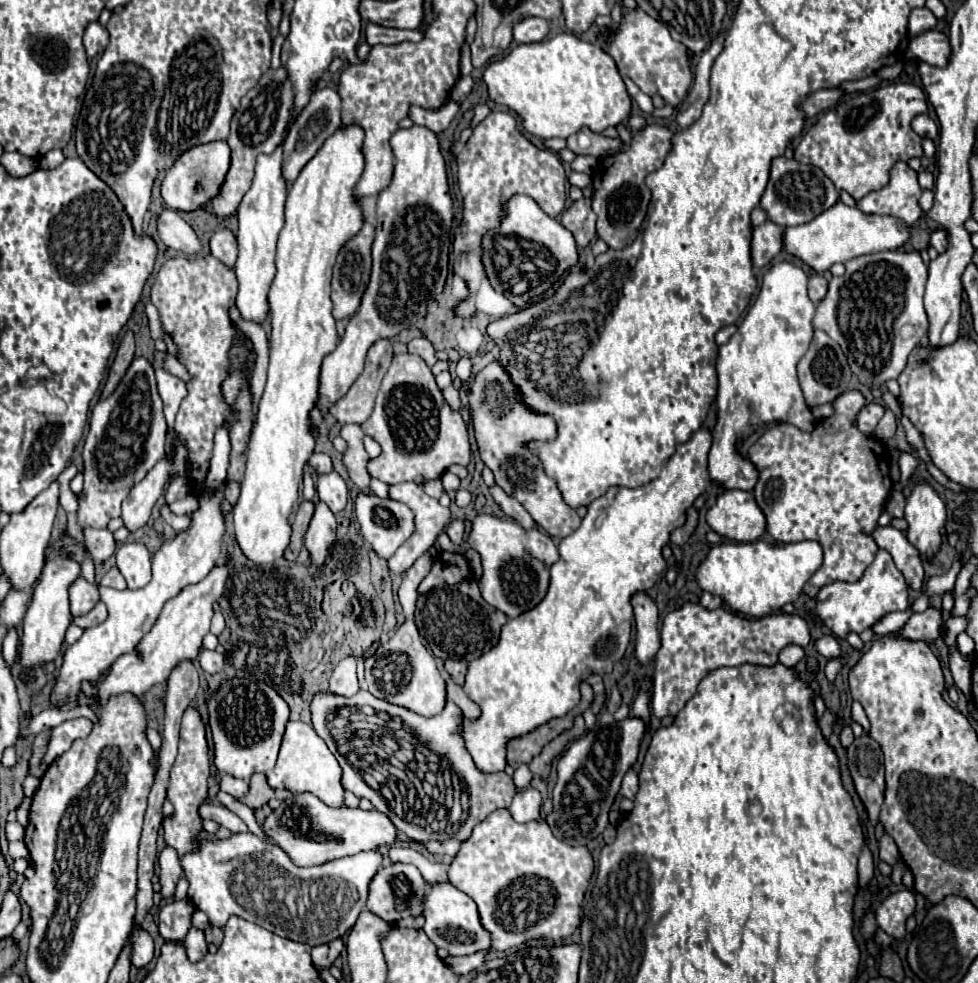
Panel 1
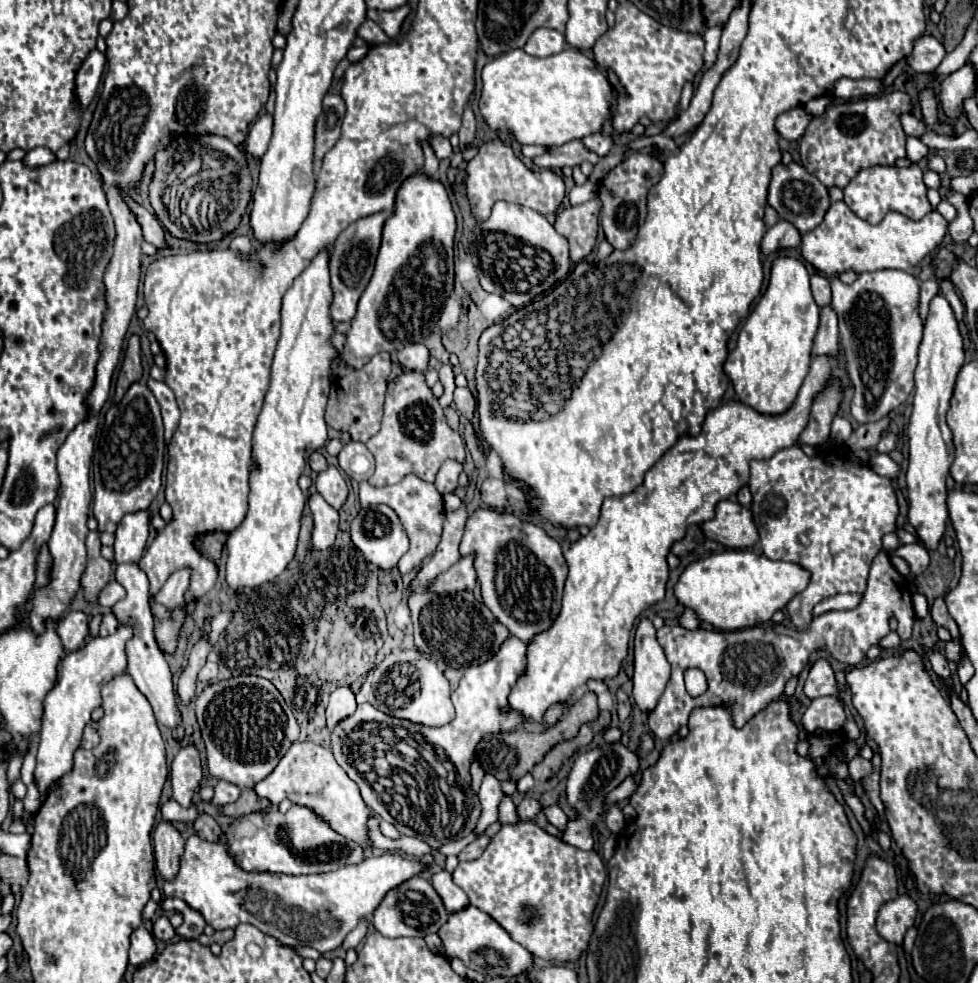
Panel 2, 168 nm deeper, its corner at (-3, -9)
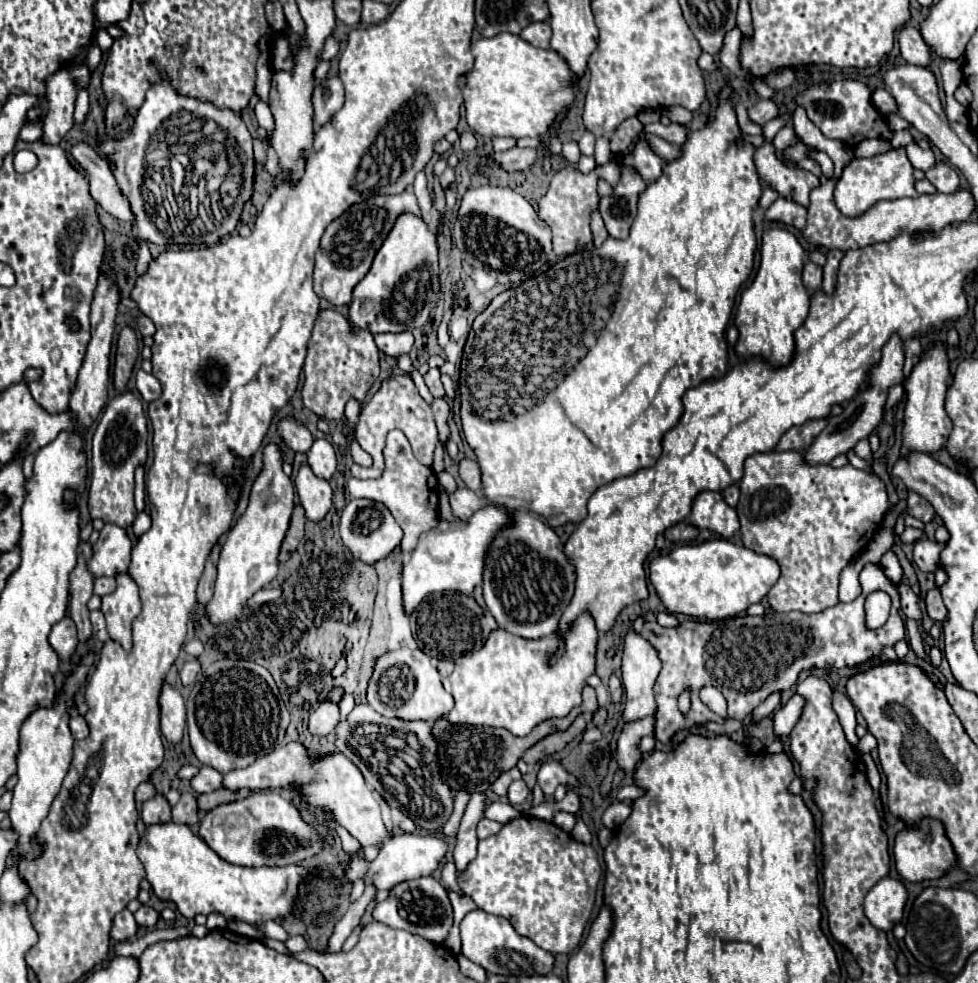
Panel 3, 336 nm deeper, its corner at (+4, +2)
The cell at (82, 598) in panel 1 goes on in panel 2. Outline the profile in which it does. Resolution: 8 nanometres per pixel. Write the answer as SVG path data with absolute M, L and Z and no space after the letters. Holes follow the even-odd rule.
M70 610L64 620L58 622L56 632L68 652L78 650L88 636L88 616L82 610Z

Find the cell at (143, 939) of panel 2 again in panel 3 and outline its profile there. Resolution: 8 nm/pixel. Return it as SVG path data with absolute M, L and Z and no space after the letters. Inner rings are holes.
M129 909L119 911L113 917L113 927L111 927L111 939L115 941L125 941L137 933L137 923L133 919L133 913Z

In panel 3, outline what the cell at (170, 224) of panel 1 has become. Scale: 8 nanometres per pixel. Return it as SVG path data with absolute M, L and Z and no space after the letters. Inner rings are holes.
M83 141L71 147L71 157L81 165L85 173L89 181L91 197L113 217L121 221L131 221L133 213L129 209L129 201L119 193L119 187L115 183L113 171L109 169L109 163L101 159L97 151Z

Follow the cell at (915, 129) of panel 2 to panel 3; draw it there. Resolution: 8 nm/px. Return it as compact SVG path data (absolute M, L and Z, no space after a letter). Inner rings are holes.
M877 87L871 91L871 103L875 105L875 109L879 109L879 113L887 115L891 111L897 111L897 105L893 101L893 97L883 89L883 87Z

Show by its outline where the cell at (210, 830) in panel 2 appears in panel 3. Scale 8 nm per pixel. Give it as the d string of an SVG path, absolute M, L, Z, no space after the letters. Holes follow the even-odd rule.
M183 793L179 803L173 807L173 821L175 823L185 823L185 825L197 825L199 817L197 817L199 809L197 809L197 801L193 793Z

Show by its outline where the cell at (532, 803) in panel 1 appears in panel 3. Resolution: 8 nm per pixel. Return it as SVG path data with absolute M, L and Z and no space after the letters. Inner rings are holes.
M517 779L517 781L513 781L511 785L509 785L509 803L511 805L523 805L525 801L527 801L527 797L529 797L529 787L525 785L525 781L523 779Z

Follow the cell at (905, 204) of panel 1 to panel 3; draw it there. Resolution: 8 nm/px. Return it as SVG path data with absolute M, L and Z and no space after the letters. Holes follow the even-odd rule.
M891 149L887 153L869 157L869 159L853 159L839 177L835 185L835 205L845 217L861 217L865 211L869 211L877 201L887 199L901 199L901 197L917 197L919 193L913 187L913 167L909 159L905 157L905 149Z

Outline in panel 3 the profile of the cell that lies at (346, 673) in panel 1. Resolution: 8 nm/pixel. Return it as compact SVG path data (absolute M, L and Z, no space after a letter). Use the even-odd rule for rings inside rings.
M323 701L309 717L309 733L325 737L335 731L335 725L339 723L339 705L331 701Z

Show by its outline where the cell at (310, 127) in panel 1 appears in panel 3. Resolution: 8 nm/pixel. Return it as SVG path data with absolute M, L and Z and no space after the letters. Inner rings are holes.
M327 77L315 83L313 91L313 111L315 111L315 125L325 125L335 111L343 107L345 93L343 83L339 77Z

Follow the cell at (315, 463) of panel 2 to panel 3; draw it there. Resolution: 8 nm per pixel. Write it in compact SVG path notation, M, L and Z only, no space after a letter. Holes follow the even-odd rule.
M283 417L277 421L277 435L293 451L307 453L309 447L313 445L313 435L309 433L309 429L293 417Z

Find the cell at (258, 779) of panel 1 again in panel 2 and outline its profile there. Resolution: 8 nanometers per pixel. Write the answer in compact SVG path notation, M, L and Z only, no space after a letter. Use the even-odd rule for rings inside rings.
M244 788L242 796L238 798L238 802L226 804L220 810L226 816L240 818L240 816L246 816L246 814L252 814L252 812L260 812L260 798L256 796L256 792L252 788Z

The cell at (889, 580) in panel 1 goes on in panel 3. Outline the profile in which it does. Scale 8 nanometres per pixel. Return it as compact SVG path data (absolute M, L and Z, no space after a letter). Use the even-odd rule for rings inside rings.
M865 567L859 575L859 581L861 581L861 595L851 601L851 603L839 603L831 609L825 609L821 613L815 613L815 615L803 615L799 611L791 611L791 613L773 613L769 617L761 615L761 617L749 617L749 615L743 615L743 617L731 617L731 619L725 619L725 621L715 621L715 623L699 623L699 621L683 621L681 625L673 627L673 629L665 629L661 625L657 625L655 621L653 623L645 623L643 629L641 629L641 635L655 647L657 651L657 657L661 661L661 673L655 681L655 701L657 701L657 713L655 713L655 737L657 741L661 743L669 743L671 737L681 731L681 729L691 729L691 727L699 727L707 721L715 721L719 723L719 717L707 709L701 699L699 699L699 691L705 687L705 685L713 685L717 687L723 697L727 699L727 705L729 705L729 717L737 719L737 721L743 721L759 703L763 703L771 693L775 691L785 691L789 689L791 685L797 683L797 677L801 671L807 671L807 669L831 669L831 667L855 667L855 665L861 665L865 663L867 659L871 657L877 657L883 653L885 647L893 647L897 641L905 639L905 623L903 619L899 617L899 593L897 593L897 587L883 575L881 567ZM873 591L885 591L889 597L891 597L891 615L889 615L889 621L871 631L871 629L865 629L865 609L863 609L863 603L865 603L865 597ZM689 689L691 691L691 711L687 715L681 715L679 709L677 709L677 697Z

